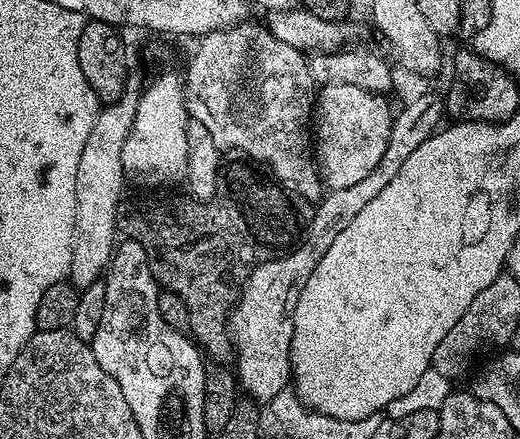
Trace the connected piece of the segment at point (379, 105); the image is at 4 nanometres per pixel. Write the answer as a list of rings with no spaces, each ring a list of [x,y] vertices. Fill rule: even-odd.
[[[340,81],[338,85],[324,86],[315,97],[315,160],[326,190],[346,189],[361,182],[366,175],[371,175],[375,167],[379,167],[379,159],[387,151],[387,143],[391,135],[394,114],[389,113],[389,105],[380,93],[363,91],[363,87],[355,87]]]

